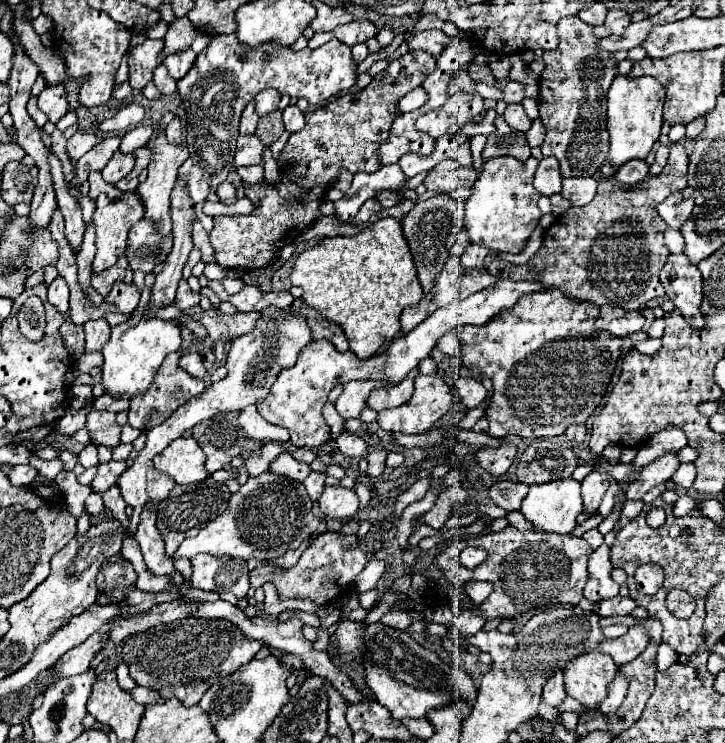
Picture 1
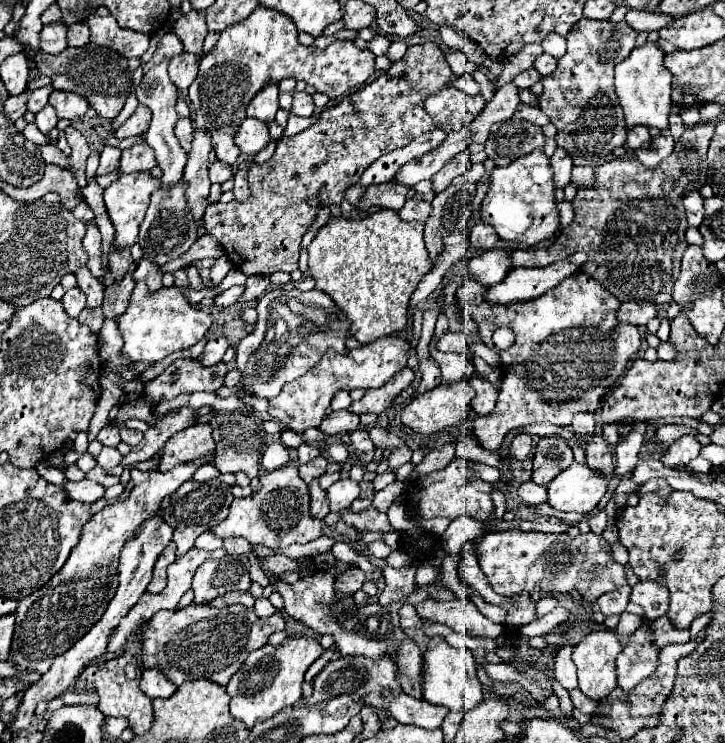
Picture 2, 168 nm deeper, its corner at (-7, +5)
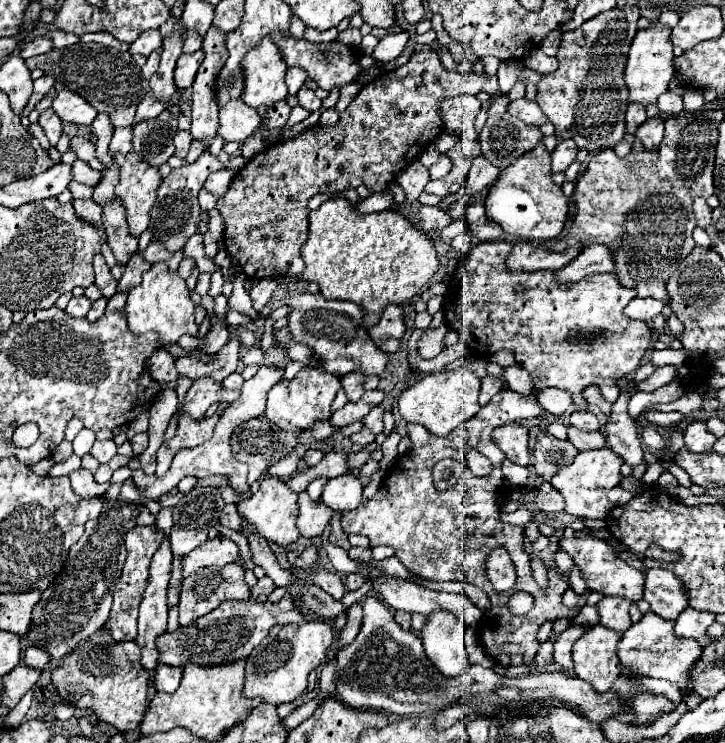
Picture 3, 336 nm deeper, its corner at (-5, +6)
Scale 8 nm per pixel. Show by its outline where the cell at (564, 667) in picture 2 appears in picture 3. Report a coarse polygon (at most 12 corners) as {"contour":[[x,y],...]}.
{"contour":[[570,625],[554,641],[554,661],[572,669],[572,645],[582,625]]}

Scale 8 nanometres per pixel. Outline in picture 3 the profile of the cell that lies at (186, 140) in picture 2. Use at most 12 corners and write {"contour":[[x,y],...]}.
{"contour":[[178,131],[174,137],[176,157],[184,159],[192,143],[188,131]]}

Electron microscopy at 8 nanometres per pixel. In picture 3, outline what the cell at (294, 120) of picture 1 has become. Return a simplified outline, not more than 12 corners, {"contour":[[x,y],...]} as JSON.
{"contour":[[306,85],[298,91],[300,107],[318,111],[322,99],[318,99]]}

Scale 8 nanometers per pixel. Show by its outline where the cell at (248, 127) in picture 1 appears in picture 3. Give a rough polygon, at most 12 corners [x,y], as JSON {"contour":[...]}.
{"contour":[[272,37],[240,61],[242,101],[254,109],[286,99],[288,65]]}

